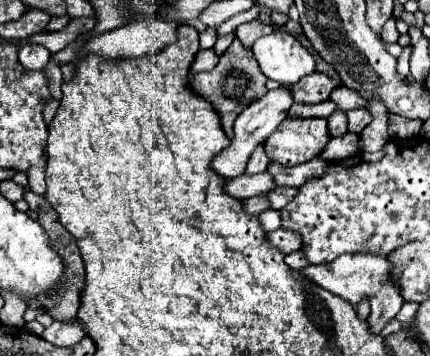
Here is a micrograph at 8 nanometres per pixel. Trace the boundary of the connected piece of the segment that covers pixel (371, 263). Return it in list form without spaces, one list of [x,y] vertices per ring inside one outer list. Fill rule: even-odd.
[[[343,253],[341,257],[337,257],[331,263],[323,263],[323,265],[309,265],[301,271],[301,275],[305,275],[307,279],[311,279],[313,283],[317,283],[319,287],[331,291],[333,295],[343,297],[349,303],[361,303],[367,301],[371,305],[371,315],[369,315],[369,325],[371,331],[379,333],[383,329],[383,325],[393,319],[401,305],[405,303],[401,293],[399,293],[399,279],[397,275],[393,275],[397,269],[395,263],[391,263],[387,257],[383,255],[373,255],[373,253]]]

